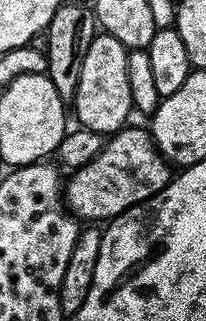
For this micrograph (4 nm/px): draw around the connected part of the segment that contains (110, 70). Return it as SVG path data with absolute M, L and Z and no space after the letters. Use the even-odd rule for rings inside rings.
M99 32L91 40L91 48L87 48L87 56L83 59L83 68L79 72L79 86L71 100L71 110L77 113L77 118L86 130L94 130L103 136L112 136L130 121L129 114L134 113L131 100L131 84L127 84L127 60L129 51L115 36Z

